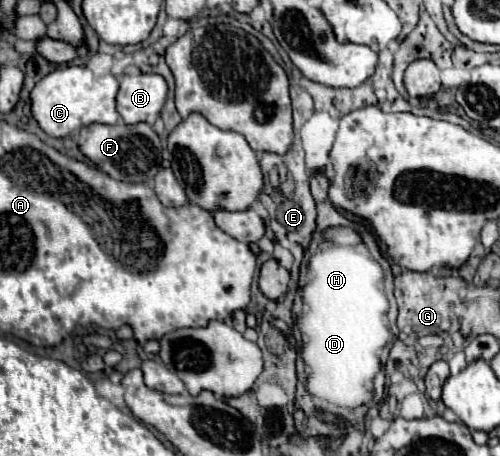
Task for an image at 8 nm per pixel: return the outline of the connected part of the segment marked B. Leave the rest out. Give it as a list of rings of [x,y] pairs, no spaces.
[[[124,75],[120,77],[120,91],[116,97],[116,109],[122,117],[124,123],[148,123],[152,125],[156,121],[156,117],[160,115],[160,109],[166,101],[166,93],[168,93],[168,85],[160,75]]]

